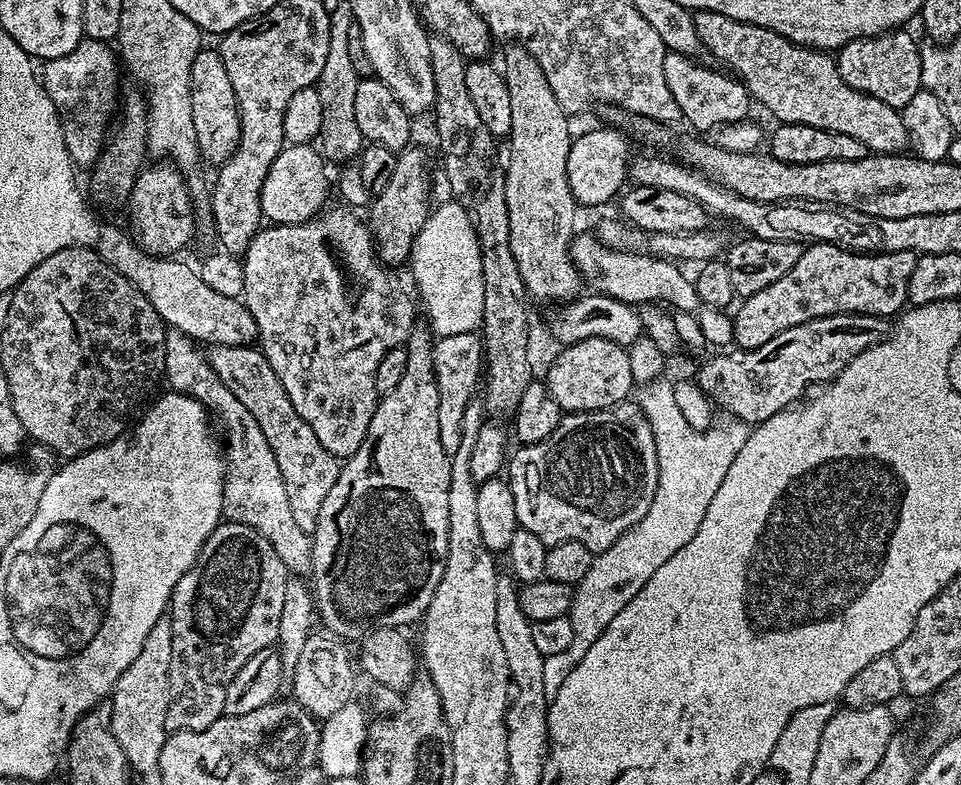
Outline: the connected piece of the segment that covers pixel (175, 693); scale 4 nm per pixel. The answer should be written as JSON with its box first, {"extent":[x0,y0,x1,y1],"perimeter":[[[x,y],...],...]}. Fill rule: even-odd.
{"extent":[165,522,290,734],"perimeter":[[[221,522],[210,534],[210,538],[206,538],[194,566],[190,566],[190,570],[186,570],[186,574],[182,574],[182,578],[178,578],[178,586],[172,588],[170,623],[173,630],[173,649],[169,668],[169,709],[166,710],[165,716],[165,730],[168,734],[206,730],[206,726],[210,726],[219,716],[224,715],[226,690],[230,687],[230,682],[234,682],[234,674],[238,674],[238,670],[242,670],[242,666],[246,666],[246,662],[250,658],[254,658],[254,654],[258,654],[258,650],[271,648],[278,641],[278,626],[282,622],[282,606],[289,603],[290,600],[288,579],[290,579],[288,567],[284,565],[282,558],[278,558],[278,554],[274,554],[274,546],[270,546],[270,542],[265,536],[258,534],[258,530],[245,524]]]}

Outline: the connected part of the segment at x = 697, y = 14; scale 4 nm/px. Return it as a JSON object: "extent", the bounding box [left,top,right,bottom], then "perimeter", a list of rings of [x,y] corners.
{"extent":[692,10,909,154],"perimeter":[[[714,10],[693,11],[692,25],[694,30],[698,30],[698,38],[709,57],[713,61],[721,60],[725,64],[723,67],[747,88],[749,97],[755,103],[757,100],[773,116],[773,121],[814,126],[818,130],[830,130],[834,134],[847,134],[850,138],[862,142],[862,146],[866,146],[872,154],[900,154],[909,147],[909,134],[903,125],[901,113],[886,106],[886,102],[878,102],[878,98],[870,94],[854,90],[854,86],[846,86],[846,82],[842,82],[842,74],[836,65],[835,55],[818,48],[795,44],[790,38],[766,26],[738,22]]]}

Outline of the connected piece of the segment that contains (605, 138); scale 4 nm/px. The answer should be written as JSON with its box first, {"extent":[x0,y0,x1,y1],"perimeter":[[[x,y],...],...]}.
{"extent":[566,127,629,208],"perimeter":[[[603,127],[596,128],[593,132],[584,132],[581,136],[579,133],[570,146],[570,158],[566,158],[566,178],[570,184],[570,194],[577,205],[583,207],[585,204],[588,208],[596,208],[607,200],[615,201],[628,180],[629,137],[625,133],[624,137],[619,127]]]}

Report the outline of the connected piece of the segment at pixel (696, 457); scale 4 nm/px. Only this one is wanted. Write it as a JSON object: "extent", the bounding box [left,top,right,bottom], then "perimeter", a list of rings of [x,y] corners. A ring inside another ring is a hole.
{"extent":[542,378,750,697],"perimeter":[[[668,378],[651,380],[639,389],[638,403],[650,422],[650,430],[654,434],[654,450],[658,458],[658,486],[654,490],[654,502],[650,502],[650,510],[614,546],[595,553],[590,570],[586,570],[586,578],[575,585],[572,594],[572,608],[568,612],[568,621],[574,626],[574,642],[562,650],[562,654],[550,654],[544,657],[542,666],[542,686],[546,686],[546,694],[552,697],[558,694],[558,686],[582,662],[586,650],[598,642],[598,638],[614,622],[618,610],[650,582],[654,570],[662,566],[662,562],[674,558],[694,534],[698,534],[698,526],[702,526],[702,518],[706,518],[706,510],[722,480],[726,478],[726,470],[730,470],[730,462],[738,458],[738,450],[746,446],[750,428],[743,420],[724,418],[706,430],[698,430],[682,418],[682,410],[678,410],[678,402],[674,402],[673,381]]]}

